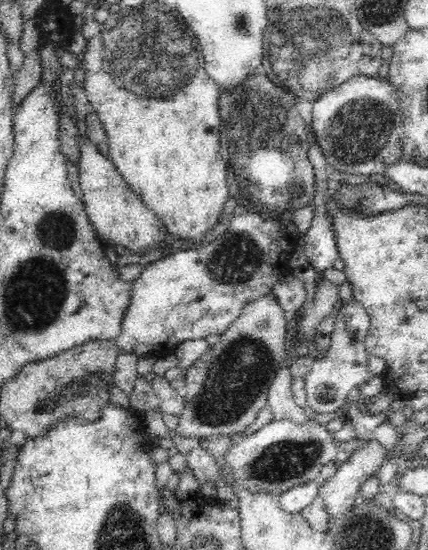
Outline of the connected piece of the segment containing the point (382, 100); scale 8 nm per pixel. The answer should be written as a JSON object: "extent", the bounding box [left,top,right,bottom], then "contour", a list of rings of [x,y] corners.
{"extent":[311,75,404,176],"contour":[[[357,75],[325,91],[312,101],[311,131],[321,155],[334,170],[345,174],[367,176],[373,173],[383,174],[390,165],[403,160],[404,119],[402,115],[397,89],[387,79]]]}

